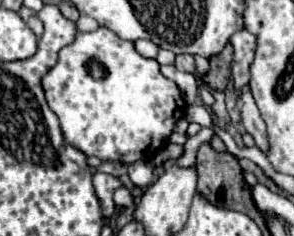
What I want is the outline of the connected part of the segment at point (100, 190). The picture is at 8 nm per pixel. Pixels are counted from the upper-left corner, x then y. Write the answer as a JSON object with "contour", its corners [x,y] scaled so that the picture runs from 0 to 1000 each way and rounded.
{"contour":[[[330,729],[330,737],[316,746],[316,797],[323,797],[323,822],[330,822],[337,856],[344,856],[344,890],[350,890],[357,932],[391,907],[384,814],[391,814],[405,788],[418,788],[418,780],[412,780],[412,763],[391,754],[391,746],[344,737],[344,729]]]}

